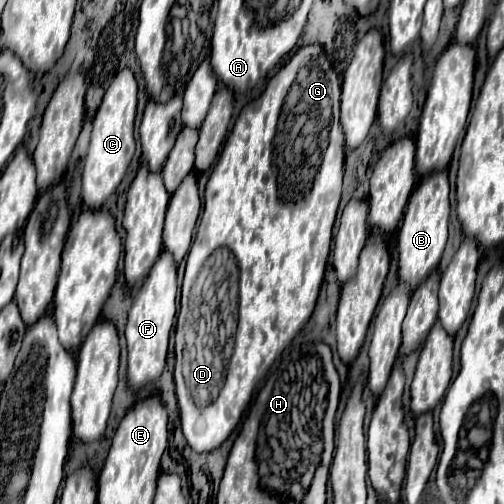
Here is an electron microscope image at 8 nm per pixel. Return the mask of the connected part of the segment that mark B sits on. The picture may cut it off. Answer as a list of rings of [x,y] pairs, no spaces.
[[[433,174],[433,178],[423,178],[415,188],[413,198],[409,198],[409,206],[399,228],[399,278],[413,292],[421,282],[429,278],[431,272],[437,270],[447,236],[449,236],[449,178],[447,174]]]

